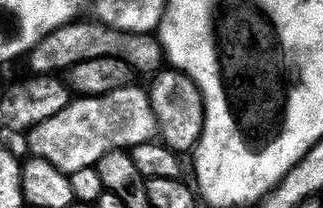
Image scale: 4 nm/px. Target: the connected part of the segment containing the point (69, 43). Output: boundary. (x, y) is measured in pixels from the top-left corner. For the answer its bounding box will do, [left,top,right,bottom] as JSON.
[28,19,163,74]

